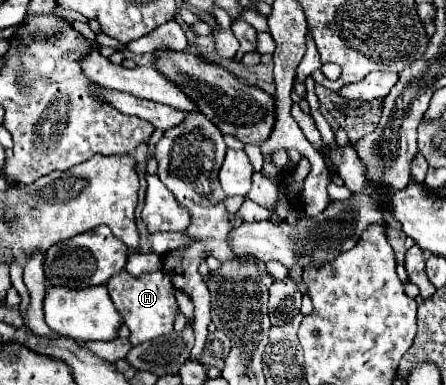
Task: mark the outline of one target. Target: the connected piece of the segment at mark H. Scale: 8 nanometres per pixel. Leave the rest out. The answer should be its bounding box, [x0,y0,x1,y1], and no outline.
[106,271,178,345]

